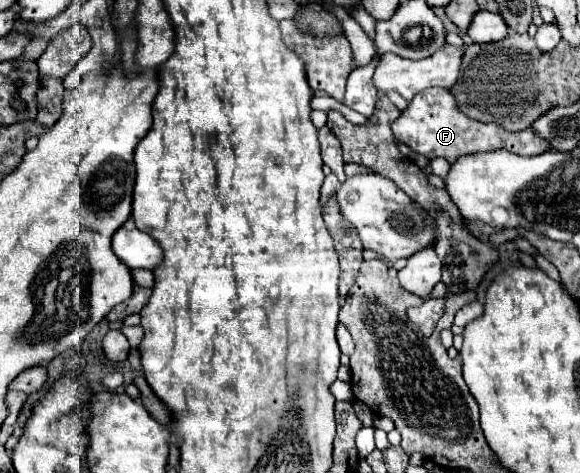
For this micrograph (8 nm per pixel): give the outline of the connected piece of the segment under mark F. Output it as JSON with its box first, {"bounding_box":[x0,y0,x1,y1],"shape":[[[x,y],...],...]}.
{"bounding_box":[391,89,549,163],"shape":[[[427,89],[417,93],[417,97],[411,99],[409,107],[391,125],[391,129],[393,129],[393,135],[401,139],[405,145],[409,145],[415,153],[421,153],[427,159],[445,157],[449,163],[455,163],[461,155],[493,151],[493,147],[499,147],[517,155],[539,155],[543,151],[549,151],[549,143],[533,135],[531,129],[525,129],[521,133],[505,133],[499,125],[487,125],[487,123],[465,117],[457,109],[453,95],[447,89]]]}

